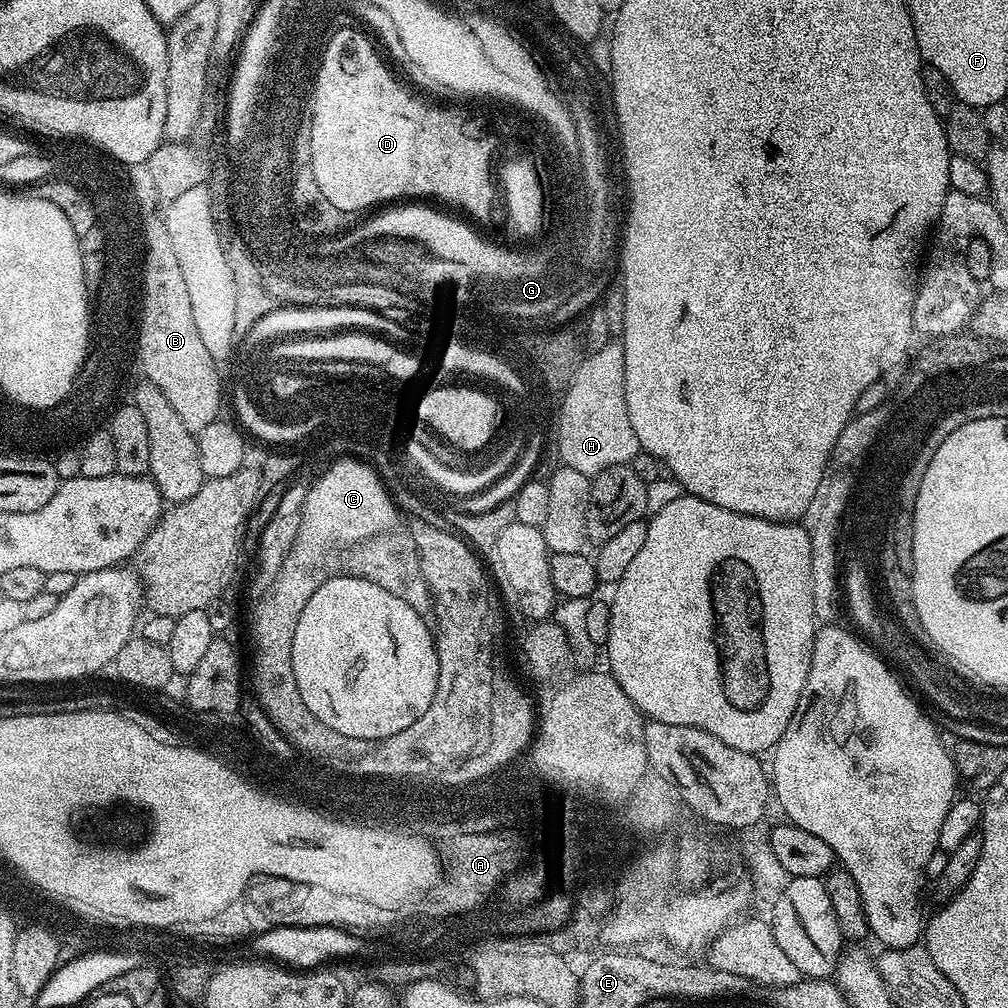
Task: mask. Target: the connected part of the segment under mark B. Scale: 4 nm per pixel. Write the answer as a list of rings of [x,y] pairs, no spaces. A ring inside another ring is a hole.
[[[149,217],[142,226],[143,235],[143,269],[142,277],[148,280],[148,312],[142,317],[138,326],[138,356],[140,352],[140,368],[144,371],[143,379],[154,385],[166,396],[166,402],[174,406],[178,418],[193,434],[199,434],[210,422],[214,422],[220,415],[220,376],[216,373],[217,361],[210,358],[210,350],[202,343],[201,335],[194,326],[193,308],[186,290],[182,270],[172,252],[172,244],[166,232],[161,217]]]

